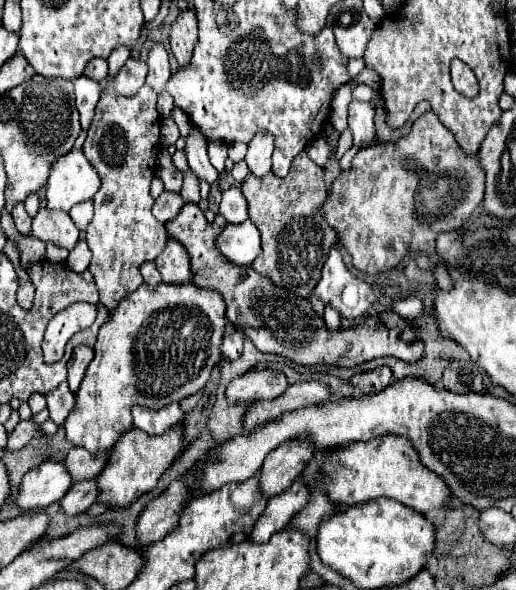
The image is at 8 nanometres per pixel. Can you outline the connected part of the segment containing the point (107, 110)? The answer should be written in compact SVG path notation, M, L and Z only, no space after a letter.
M143 86L133 96L121 96L115 90L105 88L83 146L85 156L101 174L101 188L93 198L95 216L85 230L87 244L93 252L89 272L93 274L101 302L109 312L143 284L139 272L141 264L155 260L169 240L165 224L157 222L151 214L153 198L149 194L149 184L155 176L155 156L161 146L161 116L155 110L155 102L157 96L149 86Z

